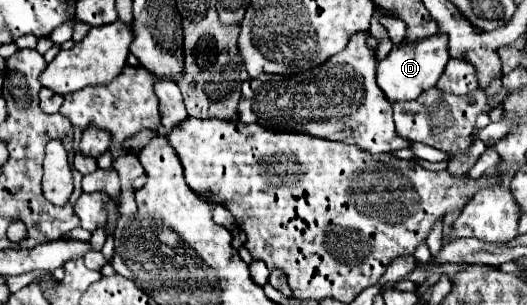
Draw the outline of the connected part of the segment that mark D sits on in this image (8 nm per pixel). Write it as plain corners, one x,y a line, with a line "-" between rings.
435,34
433,38
423,38
415,46
393,46
391,54
377,64
377,86
383,90
387,100
391,102
411,102
421,92
433,88
441,70
449,62
449,50
445,42
445,34

